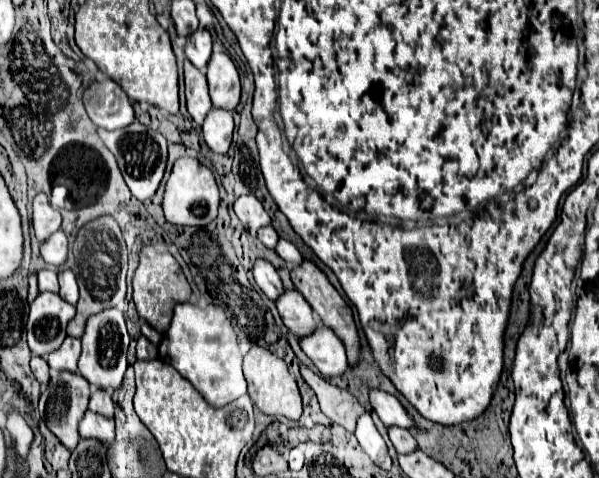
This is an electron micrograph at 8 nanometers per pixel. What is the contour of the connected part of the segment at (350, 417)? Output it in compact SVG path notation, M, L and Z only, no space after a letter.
M300 365L300 373L302 373L302 379L316 393L322 413L328 415L332 421L336 421L338 425L342 425L344 429L354 431L358 415L364 413L364 407L358 403L358 399L348 391L332 385L330 381L326 381L324 377L308 369L306 365Z

